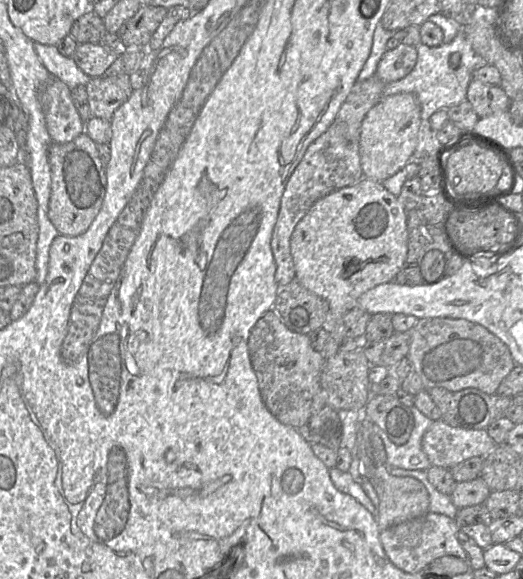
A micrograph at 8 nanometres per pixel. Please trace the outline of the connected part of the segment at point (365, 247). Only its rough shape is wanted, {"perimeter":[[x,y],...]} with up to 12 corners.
{"perimeter":[[362,178],[317,200],[291,236],[295,281],[343,316],[394,281],[407,210]]}

